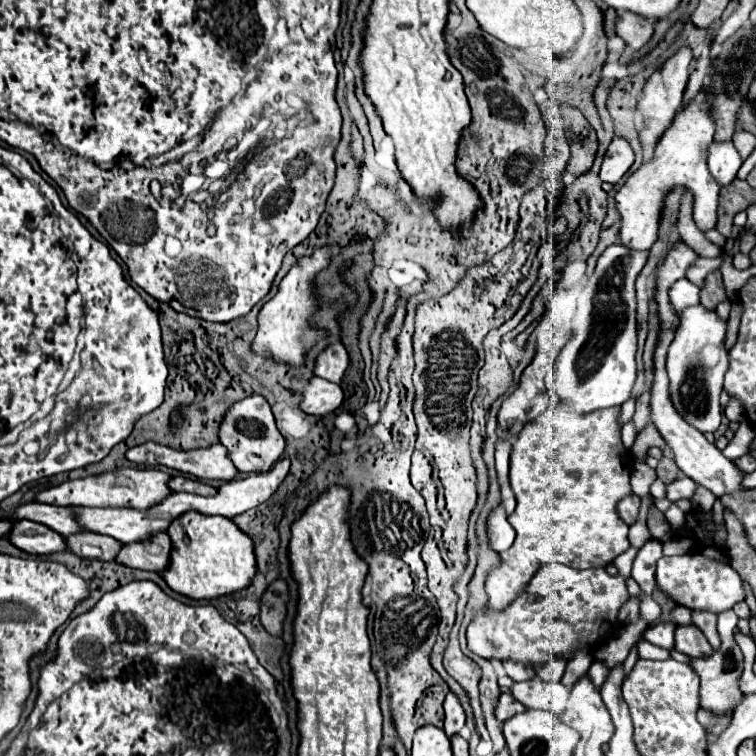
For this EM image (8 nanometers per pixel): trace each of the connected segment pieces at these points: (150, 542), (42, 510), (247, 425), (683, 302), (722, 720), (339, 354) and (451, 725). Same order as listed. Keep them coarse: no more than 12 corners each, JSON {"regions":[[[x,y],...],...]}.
{"regions":[[[170,537],[122,545],[118,563],[164,571],[170,563]],[[44,503],[16,507],[10,521],[28,519],[60,535],[82,531],[72,507]],[[260,395],[240,399],[218,427],[234,467],[268,471],[286,441]],[[688,279],[670,287],[670,301],[678,313],[700,303],[700,289]],[[698,711],[698,721],[710,737],[718,737],[732,721],[732,713]],[[342,343],[328,345],[314,361],[314,375],[340,383],[348,367]],[[458,699],[444,701],[444,733],[452,739],[464,727],[466,715]]]}

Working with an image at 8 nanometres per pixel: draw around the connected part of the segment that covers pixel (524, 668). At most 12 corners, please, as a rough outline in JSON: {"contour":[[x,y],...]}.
{"contour":[[506,661],[504,669],[512,681],[528,681],[536,671],[522,663]]}

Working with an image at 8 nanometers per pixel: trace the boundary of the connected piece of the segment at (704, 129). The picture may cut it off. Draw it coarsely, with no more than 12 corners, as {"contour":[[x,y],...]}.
{"contour":[[696,97],[616,193],[620,239],[646,251],[666,191],[694,191],[716,229],[720,185],[706,165],[714,121]]}

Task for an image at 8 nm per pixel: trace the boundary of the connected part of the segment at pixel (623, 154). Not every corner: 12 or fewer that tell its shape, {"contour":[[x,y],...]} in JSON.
{"contour":[[612,139],[600,179],[618,183],[632,167],[634,153],[626,139]]}

